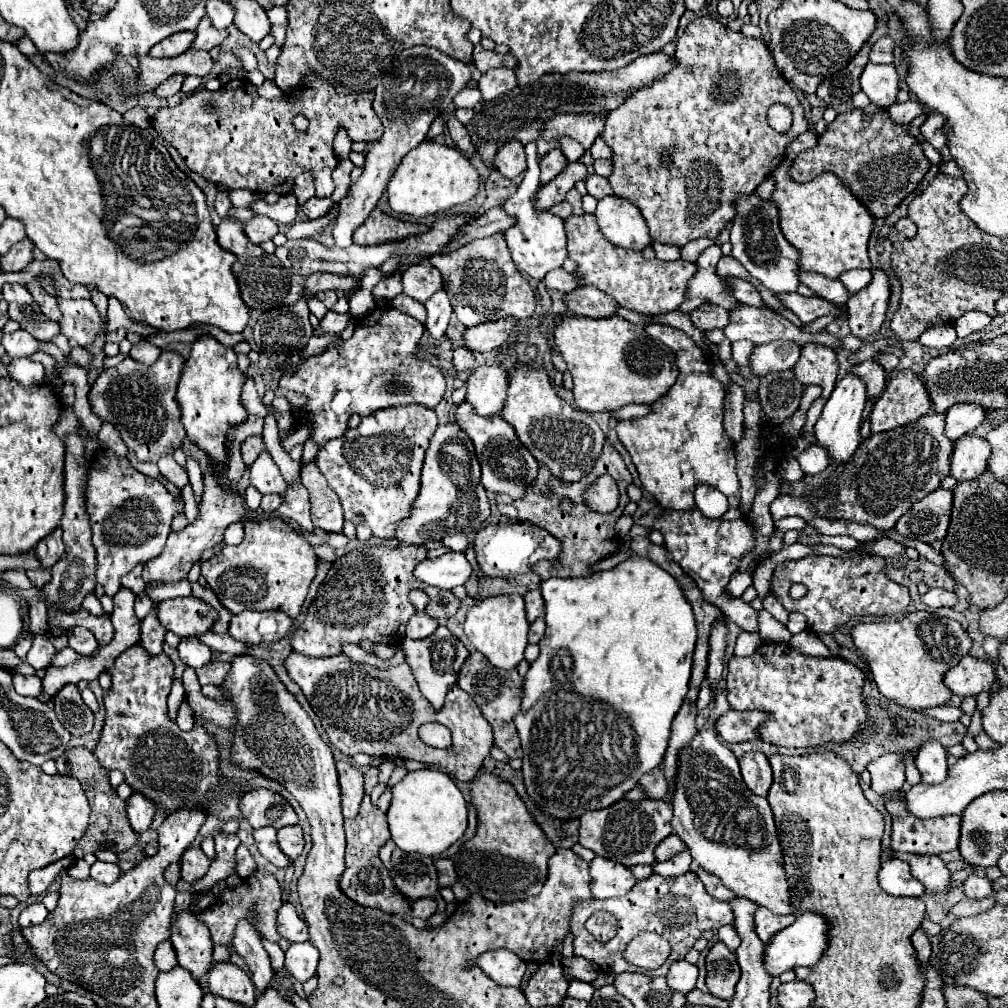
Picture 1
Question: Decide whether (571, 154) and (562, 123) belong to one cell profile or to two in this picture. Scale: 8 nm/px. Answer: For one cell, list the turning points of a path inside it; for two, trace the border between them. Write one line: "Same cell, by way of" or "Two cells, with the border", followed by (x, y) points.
Two cells, with the border (559, 140), (562, 136), (569, 136), (570, 138), (577, 140), (585, 148), (585, 151)

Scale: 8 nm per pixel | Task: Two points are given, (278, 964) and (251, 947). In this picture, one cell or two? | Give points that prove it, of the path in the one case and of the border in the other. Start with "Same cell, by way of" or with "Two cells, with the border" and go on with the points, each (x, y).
Two cells, with the border (262, 938), (261, 941), (263, 943), (265, 950), (268, 952), (270, 956), (271, 966), (275, 973)

